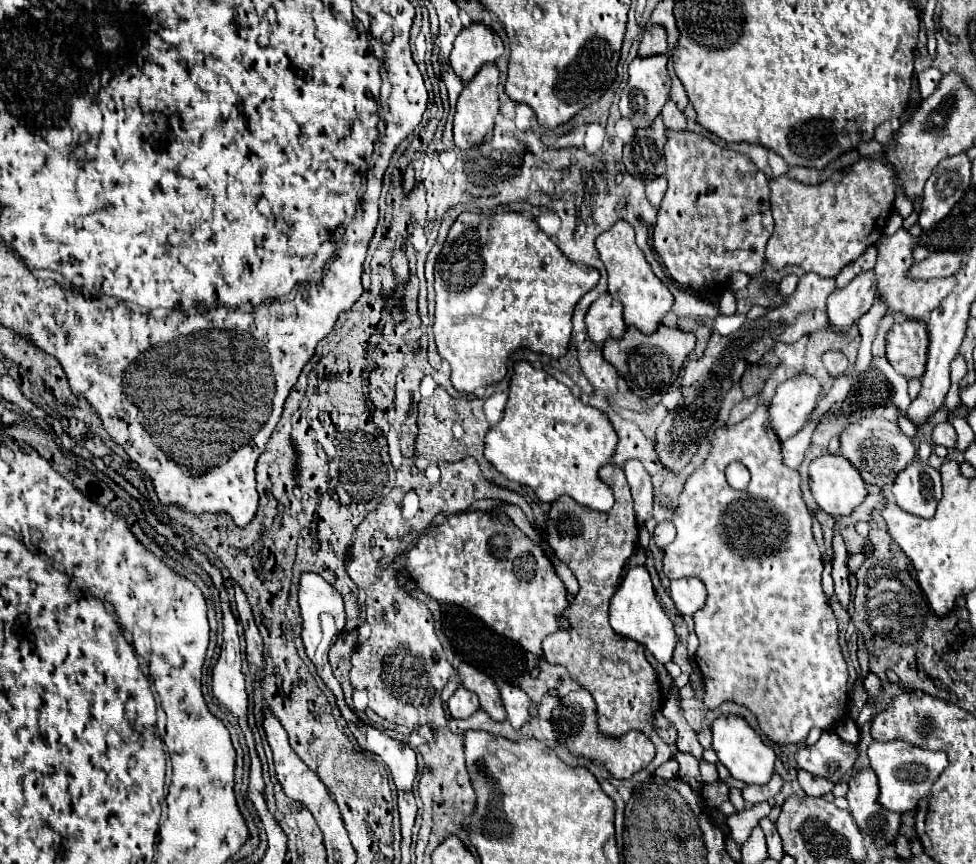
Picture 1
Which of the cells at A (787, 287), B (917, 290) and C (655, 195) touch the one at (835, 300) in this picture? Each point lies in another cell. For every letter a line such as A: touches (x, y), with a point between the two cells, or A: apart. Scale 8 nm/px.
A: apart
B: touches (876, 281)
C: apart

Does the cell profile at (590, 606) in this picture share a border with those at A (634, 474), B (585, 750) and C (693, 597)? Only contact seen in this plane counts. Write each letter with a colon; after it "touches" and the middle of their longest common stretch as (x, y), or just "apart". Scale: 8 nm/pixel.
A: touches (631, 496)
B: touches (597, 718)
C: apart

